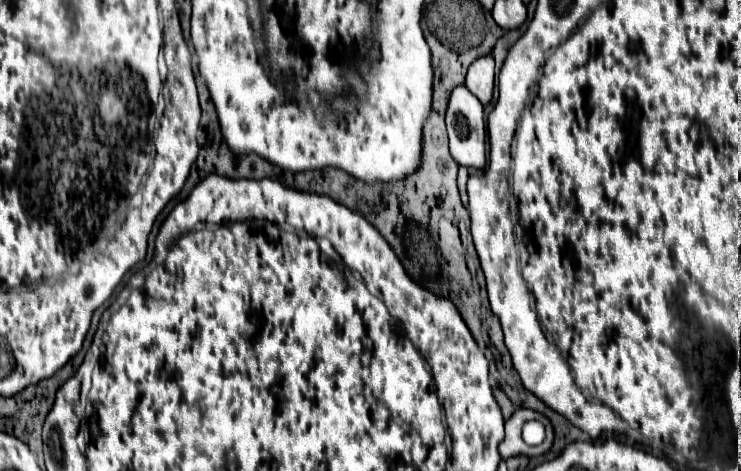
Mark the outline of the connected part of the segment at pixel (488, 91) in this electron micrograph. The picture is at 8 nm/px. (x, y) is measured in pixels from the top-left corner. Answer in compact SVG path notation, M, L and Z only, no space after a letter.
M488 54L474 60L464 84L482 104L488 104L494 90L494 58Z

